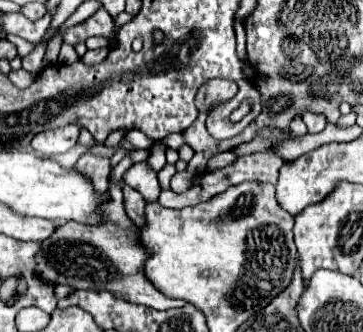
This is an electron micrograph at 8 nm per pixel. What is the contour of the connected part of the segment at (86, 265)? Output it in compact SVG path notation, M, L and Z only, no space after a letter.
M111 181L111 189L107 193L111 197L111 205L107 205L107 213L111 213L111 221L107 225L79 225L75 221L63 223L55 237L49 237L41 243L41 251L37 257L37 273L51 283L67 283L75 289L91 289L91 291L111 291L115 297L123 297L125 301L167 311L175 307L187 305L183 299L171 299L163 295L147 277L145 277L145 263L149 259L149 251L141 245L139 229L133 221L129 221L123 209L123 195L121 187Z

